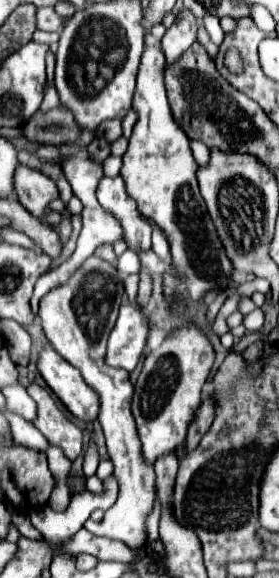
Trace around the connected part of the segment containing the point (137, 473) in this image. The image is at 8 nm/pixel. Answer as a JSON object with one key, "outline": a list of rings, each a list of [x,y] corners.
{"outline":[[[90,256],[82,268],[60,288],[48,292],[40,300],[40,318],[42,328],[54,350],[66,358],[74,368],[80,370],[86,384],[100,398],[98,422],[106,436],[106,446],[110,460],[114,462],[114,474],[120,484],[120,494],[116,504],[106,510],[102,522],[88,520],[86,530],[98,536],[108,536],[122,540],[130,548],[138,548],[146,542],[146,514],[152,510],[154,502],[154,466],[144,460],[142,444],[136,432],[136,422],[132,416],[132,384],[128,372],[106,364],[106,344],[108,336],[116,324],[118,308],[122,302],[124,284],[118,276],[116,264],[102,262],[96,256]]]}

